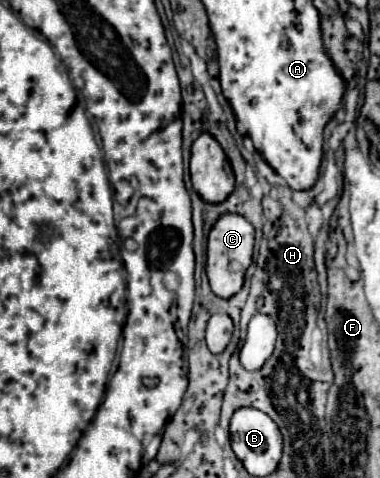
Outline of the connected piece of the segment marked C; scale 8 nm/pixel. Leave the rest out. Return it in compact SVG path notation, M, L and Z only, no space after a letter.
M225 213L217 219L209 233L209 245L207 245L207 277L213 293L217 297L231 297L243 287L243 277L245 269L251 265L251 255L253 255L253 225L243 217L243 215L233 215Z

